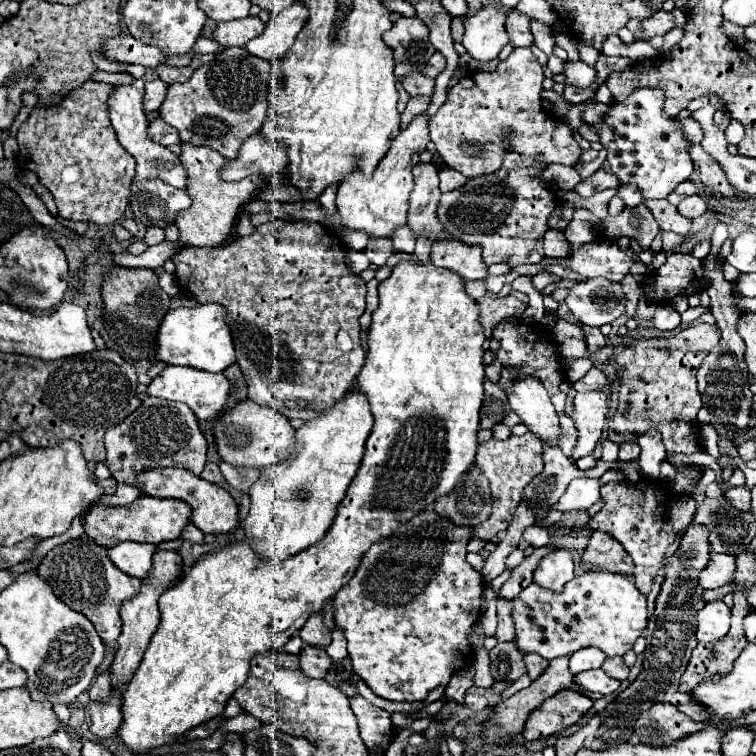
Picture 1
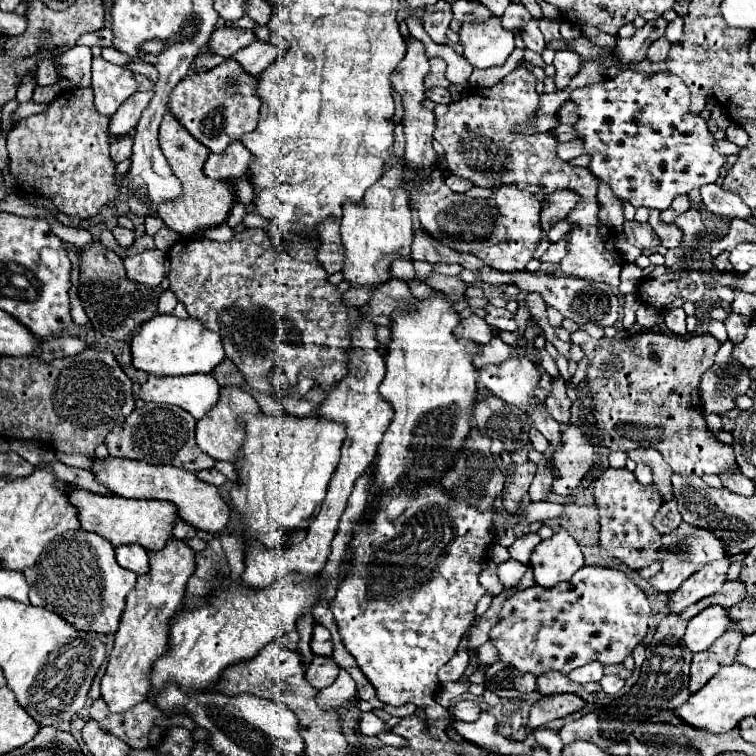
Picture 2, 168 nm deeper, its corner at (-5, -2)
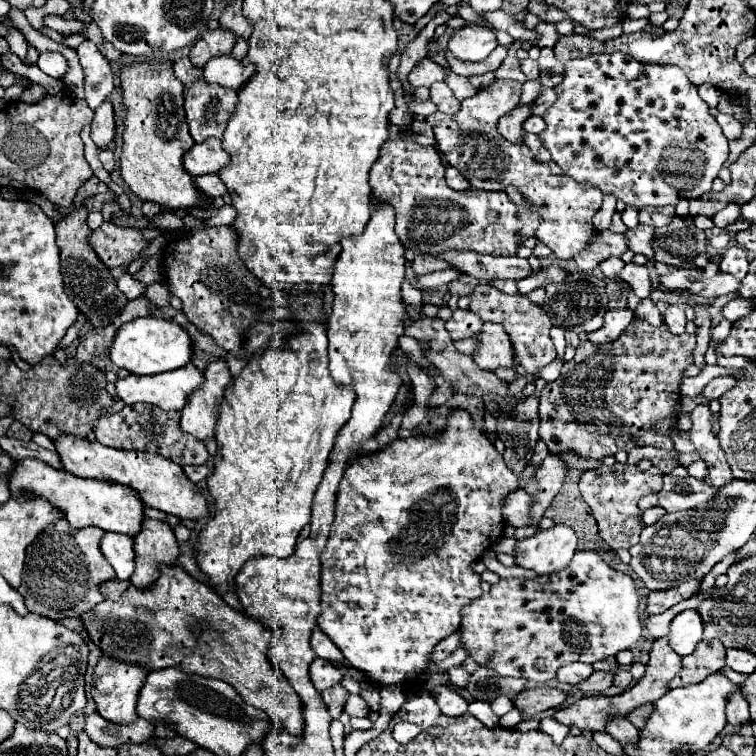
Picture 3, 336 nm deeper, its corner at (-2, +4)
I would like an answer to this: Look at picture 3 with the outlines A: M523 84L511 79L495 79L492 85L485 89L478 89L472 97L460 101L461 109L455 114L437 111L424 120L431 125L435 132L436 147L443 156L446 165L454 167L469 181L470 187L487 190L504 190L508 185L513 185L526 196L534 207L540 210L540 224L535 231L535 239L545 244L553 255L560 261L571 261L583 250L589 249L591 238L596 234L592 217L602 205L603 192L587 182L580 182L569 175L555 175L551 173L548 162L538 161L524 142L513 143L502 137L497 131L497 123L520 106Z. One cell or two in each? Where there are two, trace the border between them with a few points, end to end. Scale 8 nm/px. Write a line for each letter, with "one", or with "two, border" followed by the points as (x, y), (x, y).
A: one

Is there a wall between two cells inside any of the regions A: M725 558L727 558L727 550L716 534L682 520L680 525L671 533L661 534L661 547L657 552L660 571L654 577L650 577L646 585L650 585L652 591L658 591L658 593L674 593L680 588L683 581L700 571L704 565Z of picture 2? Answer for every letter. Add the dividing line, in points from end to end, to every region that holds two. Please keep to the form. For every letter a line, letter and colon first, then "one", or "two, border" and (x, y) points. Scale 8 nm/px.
A: one

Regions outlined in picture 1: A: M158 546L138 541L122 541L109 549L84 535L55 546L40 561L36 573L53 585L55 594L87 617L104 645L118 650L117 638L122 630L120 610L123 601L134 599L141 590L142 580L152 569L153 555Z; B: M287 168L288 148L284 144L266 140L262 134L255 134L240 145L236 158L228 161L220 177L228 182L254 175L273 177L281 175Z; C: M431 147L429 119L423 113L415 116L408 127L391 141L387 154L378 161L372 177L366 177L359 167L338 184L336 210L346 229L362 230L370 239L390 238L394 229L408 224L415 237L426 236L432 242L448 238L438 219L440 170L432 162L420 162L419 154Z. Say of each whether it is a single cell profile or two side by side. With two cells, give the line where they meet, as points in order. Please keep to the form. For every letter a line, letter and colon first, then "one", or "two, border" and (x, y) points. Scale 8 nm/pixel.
A: two, border (107, 549), (106, 555), (118, 568), (129, 576), (135, 576), (141, 580)
B: one
C: two, border (420, 162), (412, 169), (414, 185), (408, 198), (406, 223)

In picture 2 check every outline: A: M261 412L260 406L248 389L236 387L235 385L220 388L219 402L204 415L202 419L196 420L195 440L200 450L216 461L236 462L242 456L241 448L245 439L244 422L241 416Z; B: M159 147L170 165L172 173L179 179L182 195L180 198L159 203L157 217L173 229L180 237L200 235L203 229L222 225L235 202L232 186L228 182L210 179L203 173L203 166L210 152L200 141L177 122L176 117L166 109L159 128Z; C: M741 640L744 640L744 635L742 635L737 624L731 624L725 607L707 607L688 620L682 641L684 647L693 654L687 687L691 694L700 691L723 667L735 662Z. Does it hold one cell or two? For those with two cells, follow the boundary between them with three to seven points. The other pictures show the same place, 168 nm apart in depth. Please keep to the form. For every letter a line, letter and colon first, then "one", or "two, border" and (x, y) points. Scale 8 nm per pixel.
A: one
B: one
C: two, border (732, 625), (705, 650), (693, 654)

